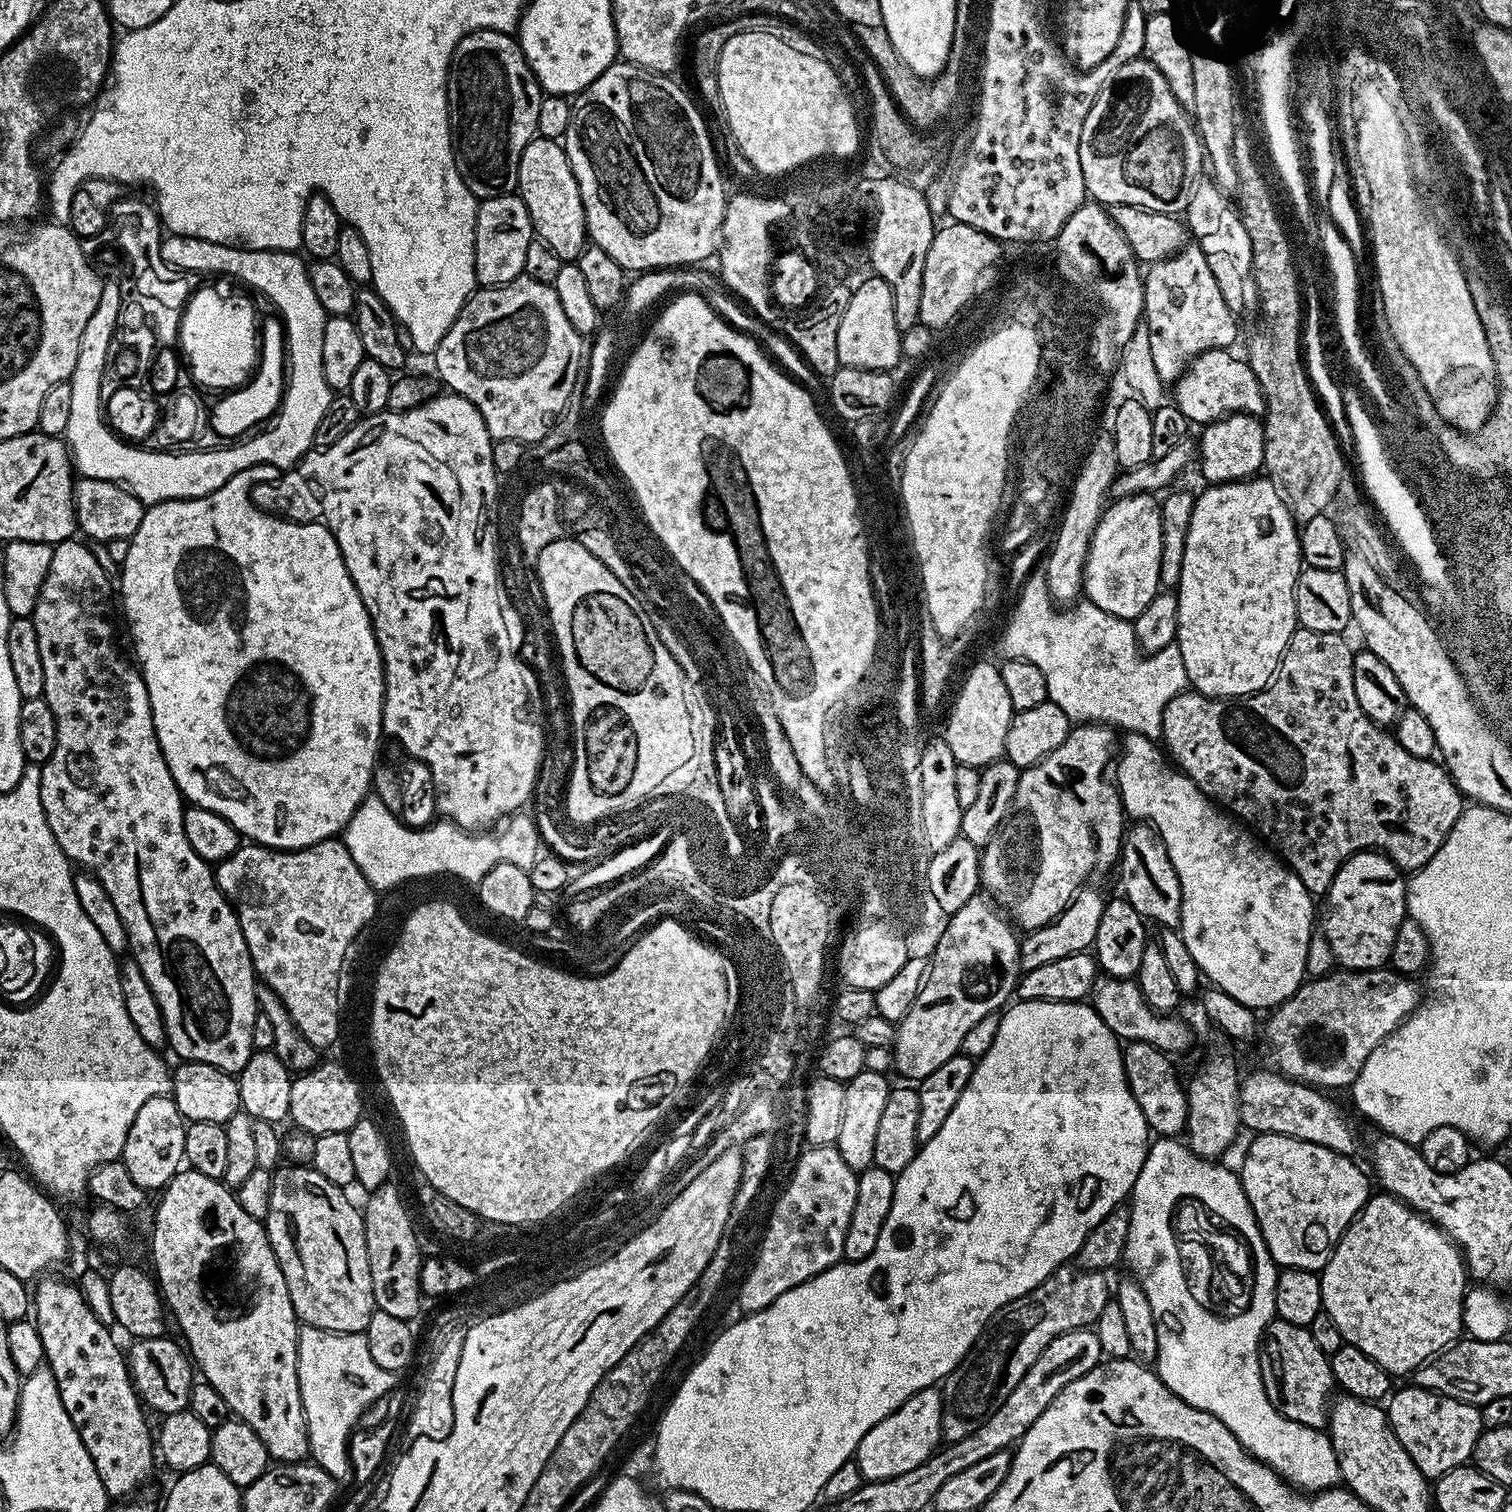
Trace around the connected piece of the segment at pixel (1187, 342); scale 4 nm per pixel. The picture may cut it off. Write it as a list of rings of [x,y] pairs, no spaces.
[[[1195,242],[1186,243],[1171,259],[1153,263],[1147,270],[1149,272],[1143,273],[1145,302],[1142,320],[1149,328],[1150,354],[1154,354],[1154,370],[1158,370],[1158,378],[1175,382],[1203,352],[1209,352],[1212,348],[1228,350],[1233,347],[1237,317],[1226,306],[1226,298],[1222,298],[1222,290],[1218,290],[1218,282],[1214,282],[1214,274],[1210,274],[1206,254],[1202,254]]]

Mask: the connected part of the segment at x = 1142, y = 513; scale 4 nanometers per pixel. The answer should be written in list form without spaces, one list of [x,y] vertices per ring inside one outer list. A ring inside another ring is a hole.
[[[1143,492],[1109,503],[1090,538],[1084,563],[1083,595],[1108,614],[1133,621],[1161,591],[1161,562],[1162,522],[1157,497]]]

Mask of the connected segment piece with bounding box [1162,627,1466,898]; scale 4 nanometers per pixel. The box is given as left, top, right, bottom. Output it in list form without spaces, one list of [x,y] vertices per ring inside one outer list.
[[[1297,627],[1286,650],[1280,655],[1280,667],[1277,668],[1276,675],[1262,691],[1254,692],[1251,696],[1217,698],[1204,696],[1195,690],[1185,690],[1179,692],[1174,698],[1170,698],[1162,718],[1164,727],[1162,744],[1167,755],[1174,761],[1175,767],[1179,768],[1185,776],[1189,776],[1208,795],[1209,800],[1227,810],[1233,817],[1239,818],[1245,825],[1251,826],[1257,833],[1265,832],[1269,840],[1267,843],[1275,849],[1280,859],[1298,874],[1298,878],[1302,878],[1302,886],[1306,886],[1306,890],[1316,898],[1323,897],[1327,893],[1328,887],[1334,882],[1340,867],[1355,852],[1371,852],[1373,850],[1382,852],[1402,870],[1425,868],[1430,862],[1430,858],[1434,858],[1434,854],[1438,854],[1438,850],[1446,842],[1454,822],[1458,822],[1460,813],[1466,807],[1465,797],[1461,796],[1460,791],[1457,790],[1455,782],[1449,776],[1448,769],[1444,767],[1443,763],[1432,758],[1423,760],[1407,752],[1396,741],[1396,737],[1391,731],[1375,724],[1362,710],[1362,706],[1358,706],[1358,694],[1354,694],[1354,670],[1352,669],[1354,648],[1351,648],[1344,639],[1345,637],[1338,632],[1323,632],[1322,630]]]

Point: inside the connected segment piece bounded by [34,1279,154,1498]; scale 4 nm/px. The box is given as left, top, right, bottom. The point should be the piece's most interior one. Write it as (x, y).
(91, 1373)

